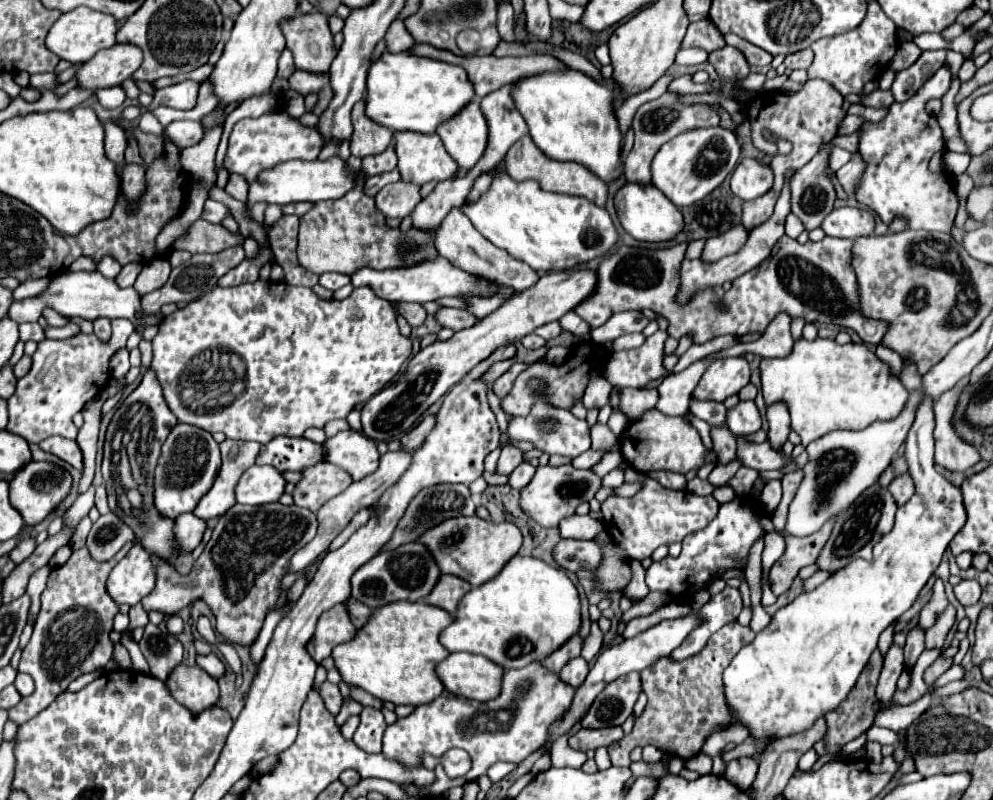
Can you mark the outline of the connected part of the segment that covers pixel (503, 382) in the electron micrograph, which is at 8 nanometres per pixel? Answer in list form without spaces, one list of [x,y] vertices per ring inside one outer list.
[[[513,363],[511,369],[507,373],[503,373],[503,377],[499,377],[495,383],[493,383],[493,391],[497,393],[497,397],[505,397],[505,393],[509,393],[515,377],[525,369],[527,365],[525,363]]]

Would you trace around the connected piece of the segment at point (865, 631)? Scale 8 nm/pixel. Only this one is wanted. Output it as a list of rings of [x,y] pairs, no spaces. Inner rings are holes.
[[[923,393],[915,411],[915,421],[905,439],[903,457],[915,483],[915,495],[909,499],[909,503],[897,509],[895,527],[873,547],[873,557],[869,561],[851,561],[845,569],[833,573],[817,589],[801,593],[789,605],[777,609],[771,623],[763,631],[759,631],[757,637],[749,645],[745,645],[723,671],[723,691],[727,697],[731,719],[733,723],[747,727],[749,737],[753,737],[755,741],[771,745],[773,741],[779,741],[783,737],[803,733],[813,727],[819,717],[837,709],[847,699],[861,675],[861,669],[865,669],[871,653],[877,649],[879,635],[889,627],[889,623],[899,619],[913,605],[927,579],[935,573],[949,541],[965,525],[965,507],[959,487],[939,475],[933,465],[933,401],[933,397]]]

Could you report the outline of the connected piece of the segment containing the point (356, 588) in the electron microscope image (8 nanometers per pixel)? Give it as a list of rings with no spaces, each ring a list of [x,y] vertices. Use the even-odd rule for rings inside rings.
[[[415,541],[409,545],[401,545],[401,549],[379,553],[363,567],[359,567],[351,581],[353,583],[351,597],[371,609],[379,609],[393,601],[423,601],[433,591],[439,577],[441,569],[435,557],[423,543]]]

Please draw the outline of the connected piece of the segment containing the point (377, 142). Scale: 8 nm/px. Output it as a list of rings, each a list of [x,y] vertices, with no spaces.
[[[365,99],[353,105],[351,121],[353,121],[351,153],[355,157],[377,155],[393,141],[393,133],[389,129],[385,129],[383,125],[377,125],[373,119],[365,115]]]

